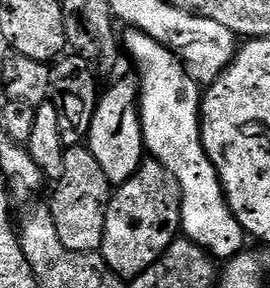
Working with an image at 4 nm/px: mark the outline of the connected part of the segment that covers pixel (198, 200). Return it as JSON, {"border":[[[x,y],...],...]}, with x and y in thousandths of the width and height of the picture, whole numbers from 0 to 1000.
{"border":[[[463,111],[474,115],[452,125],[456,177],[470,205],[478,194],[519,243],[511,372],[533,507],[544,538],[622,594],[641,642],[659,656],[667,806],[774,889],[841,910],[907,872],[911,809],[848,733],[830,653],[741,490],[744,295],[726,288],[681,212],[641,170],[556,135],[533,111]]]}

